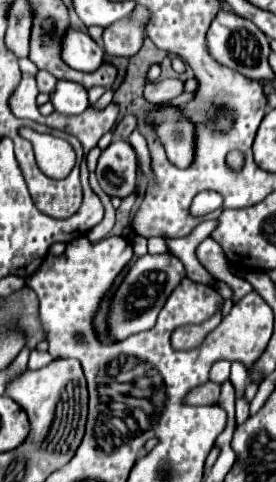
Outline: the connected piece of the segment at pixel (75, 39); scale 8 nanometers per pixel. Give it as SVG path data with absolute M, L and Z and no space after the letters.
M68 28L68 34L64 34L64 46L60 52L64 64L80 72L94 72L104 58L104 50L86 32L74 28Z

